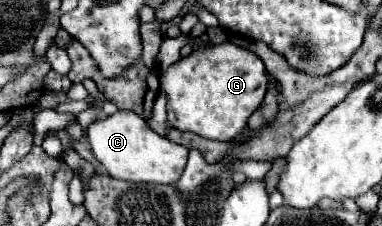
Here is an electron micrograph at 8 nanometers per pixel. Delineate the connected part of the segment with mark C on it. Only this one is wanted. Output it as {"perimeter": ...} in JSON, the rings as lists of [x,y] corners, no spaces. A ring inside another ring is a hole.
{"perimeter":[[[117,110],[113,116],[95,120],[87,126],[87,140],[91,144],[93,156],[103,164],[109,176],[129,182],[151,182],[151,184],[175,184],[187,164],[189,150],[175,144],[155,130],[131,110]]]}

